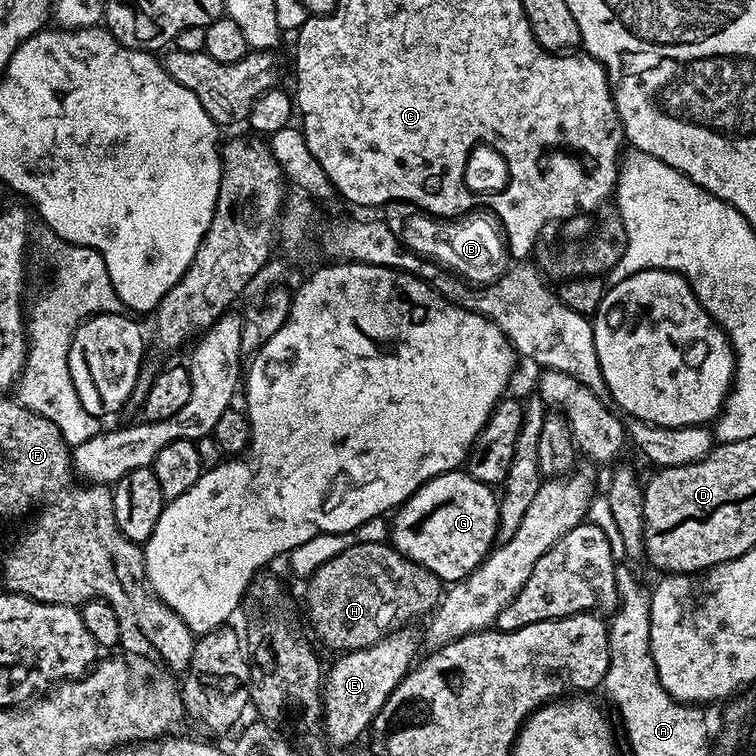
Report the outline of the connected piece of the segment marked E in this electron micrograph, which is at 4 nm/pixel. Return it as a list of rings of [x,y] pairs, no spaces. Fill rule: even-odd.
[[[412,626],[398,628],[370,646],[335,657],[332,669],[329,672],[327,669],[322,680],[324,732],[334,747],[344,748],[371,729],[378,710],[382,710],[386,698],[390,698],[398,682],[413,667],[416,651],[422,648],[421,637],[414,629]]]

